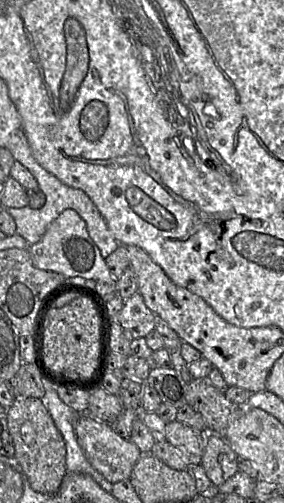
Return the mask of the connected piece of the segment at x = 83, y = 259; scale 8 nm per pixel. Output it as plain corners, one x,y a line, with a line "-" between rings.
66,209
52,221
41,240
29,245
34,266
38,269
57,272
65,278
82,277
116,286
116,280
110,274
105,259
88,234
85,221
72,209

